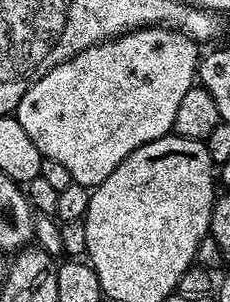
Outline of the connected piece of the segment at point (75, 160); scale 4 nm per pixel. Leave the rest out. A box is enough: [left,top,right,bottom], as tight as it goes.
[16,28,200,189]

